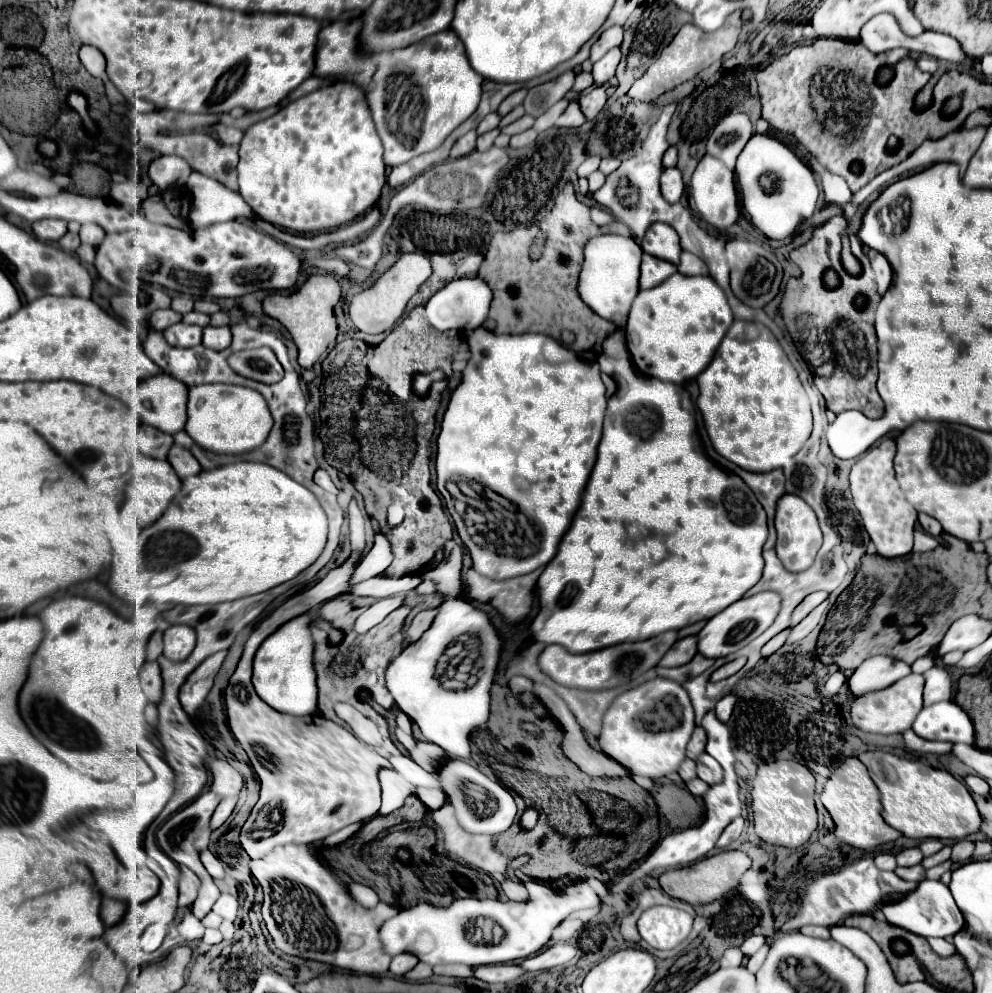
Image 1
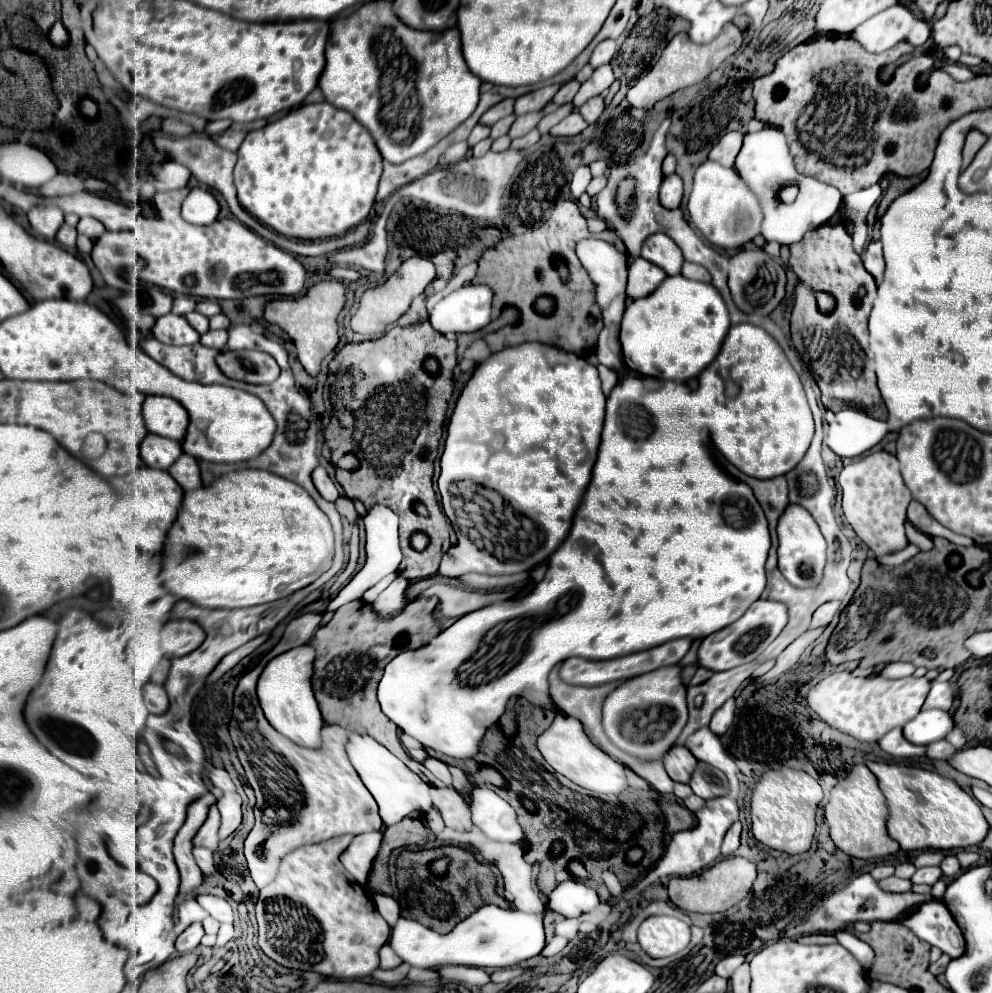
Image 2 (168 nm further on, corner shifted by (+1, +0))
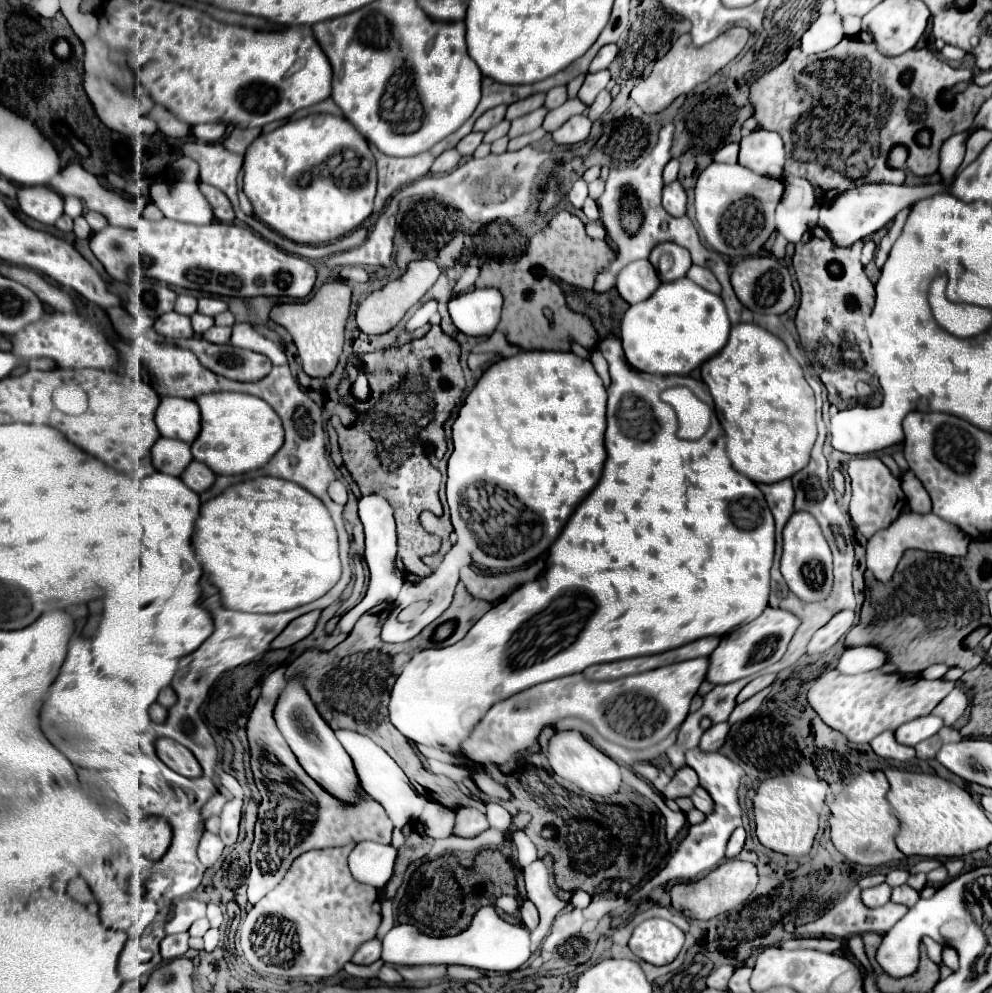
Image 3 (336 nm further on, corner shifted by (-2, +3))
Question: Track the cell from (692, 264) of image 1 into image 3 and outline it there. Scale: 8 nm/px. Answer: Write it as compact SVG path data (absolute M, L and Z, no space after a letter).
M692 265L690 271L686 273L694 283L698 283L700 287L704 287L706 291L712 291L712 293L720 293L720 283L718 279L712 275L710 269L706 267L698 267L698 265Z

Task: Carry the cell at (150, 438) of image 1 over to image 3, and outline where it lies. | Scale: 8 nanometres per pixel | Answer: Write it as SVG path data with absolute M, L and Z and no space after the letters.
M160 437L150 449L150 453L156 471L168 475L180 475L186 469L186 463L190 463L192 459L188 443L182 443L178 439L168 439L168 437Z

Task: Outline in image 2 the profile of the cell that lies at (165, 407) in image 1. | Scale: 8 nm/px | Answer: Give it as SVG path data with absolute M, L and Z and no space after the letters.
M147 396L143 402L147 430L171 440L183 440L189 426L187 410L173 398Z

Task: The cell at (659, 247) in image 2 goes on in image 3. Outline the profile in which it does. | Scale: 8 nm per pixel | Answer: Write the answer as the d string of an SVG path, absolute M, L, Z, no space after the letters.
M666 241L666 243L658 243L652 249L650 263L654 265L662 281L674 281L686 275L686 271L692 265L692 259L684 247Z

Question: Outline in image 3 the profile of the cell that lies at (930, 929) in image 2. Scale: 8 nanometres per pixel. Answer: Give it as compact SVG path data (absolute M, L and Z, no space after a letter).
M950 945L942 947L942 963L948 965L952 971L958 969L958 953L954 947L950 947Z

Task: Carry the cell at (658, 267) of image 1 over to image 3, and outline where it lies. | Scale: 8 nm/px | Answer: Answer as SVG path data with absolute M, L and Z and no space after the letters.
M638 259L620 271L616 289L624 301L634 305L642 299L648 299L660 283L662 281L658 279L652 263L648 259Z

